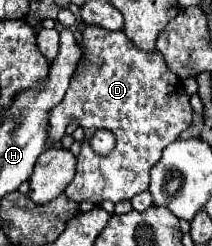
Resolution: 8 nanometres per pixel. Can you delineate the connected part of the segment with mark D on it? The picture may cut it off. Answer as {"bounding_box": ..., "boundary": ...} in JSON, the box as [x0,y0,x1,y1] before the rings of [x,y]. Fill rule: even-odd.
{"bounding_box":[46,27,193,205],"boundary":[[[85,27],[81,43],[83,43],[83,57],[71,79],[71,87],[69,87],[63,103],[51,111],[49,145],[46,150],[52,147],[51,143],[58,142],[62,138],[63,123],[67,125],[71,121],[77,121],[85,129],[85,137],[81,141],[81,153],[77,157],[75,179],[67,185],[64,193],[77,203],[81,203],[81,201],[87,201],[93,205],[101,205],[103,201],[119,203],[125,199],[133,199],[137,193],[141,193],[149,187],[149,169],[159,161],[161,151],[169,143],[179,139],[181,131],[185,131],[191,125],[193,109],[189,105],[189,95],[185,93],[179,77],[169,71],[169,67],[159,51],[143,53],[125,37],[123,31],[107,31],[101,27]],[[97,129],[111,129],[117,137],[115,151],[109,157],[99,157],[99,155],[91,153],[89,137]]]}

